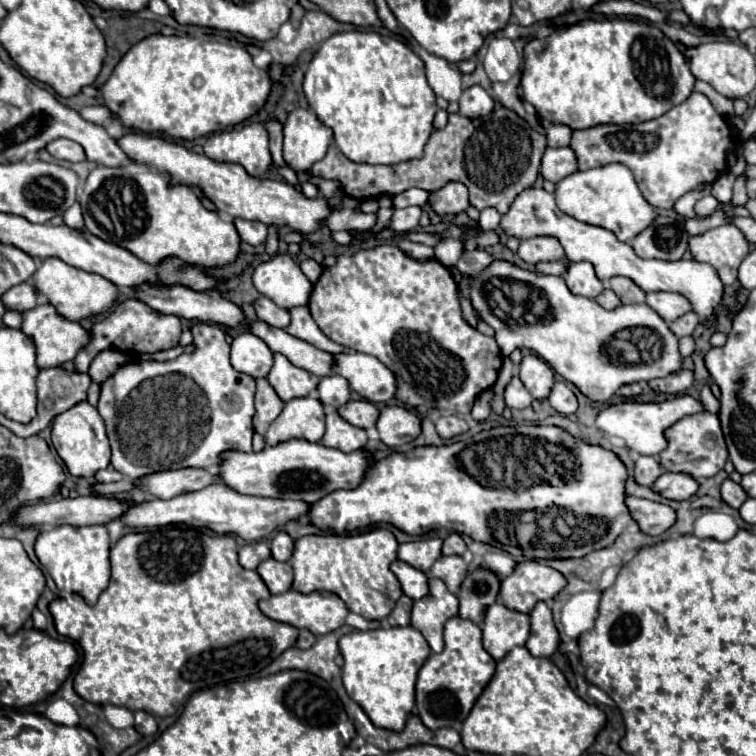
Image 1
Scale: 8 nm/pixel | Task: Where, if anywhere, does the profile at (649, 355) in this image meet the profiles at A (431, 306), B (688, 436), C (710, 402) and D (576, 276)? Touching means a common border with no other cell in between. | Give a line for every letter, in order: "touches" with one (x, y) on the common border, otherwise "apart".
A: touches (498, 346)
B: apart
C: apart
D: touches (576, 293)

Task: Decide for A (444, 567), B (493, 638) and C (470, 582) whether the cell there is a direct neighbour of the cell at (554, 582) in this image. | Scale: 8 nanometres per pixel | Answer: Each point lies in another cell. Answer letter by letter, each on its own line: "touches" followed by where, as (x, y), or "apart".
A: apart
B: touches (512, 608)
C: touches (499, 590)

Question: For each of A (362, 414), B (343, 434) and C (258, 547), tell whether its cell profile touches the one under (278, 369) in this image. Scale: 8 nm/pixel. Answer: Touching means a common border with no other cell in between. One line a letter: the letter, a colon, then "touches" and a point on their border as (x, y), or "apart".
A: apart
B: apart
C: apart

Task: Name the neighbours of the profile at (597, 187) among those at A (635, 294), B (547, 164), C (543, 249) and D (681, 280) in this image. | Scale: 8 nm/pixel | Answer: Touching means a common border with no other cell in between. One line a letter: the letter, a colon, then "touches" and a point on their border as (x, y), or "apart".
A: apart
B: touches (566, 176)
C: apart
D: touches (587, 222)

